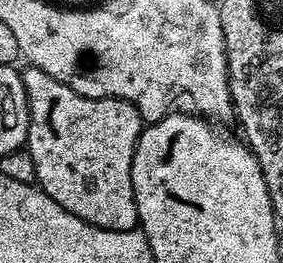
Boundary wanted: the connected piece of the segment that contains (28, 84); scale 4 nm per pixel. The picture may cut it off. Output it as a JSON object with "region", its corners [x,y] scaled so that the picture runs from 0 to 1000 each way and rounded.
{"region":[[[99,247],[88,266],[81,266],[78,289],[85,297],[85,342],[99,365],[99,532],[92,540],[92,563],[99,586],[120,605],[127,700],[152,719],[163,741],[177,741],[177,757],[191,757],[191,772],[205,772],[226,787],[233,802],[247,802],[269,817],[276,833],[290,833],[332,863],[360,863],[389,878],[445,878],[449,871],[484,867],[488,787],[473,772],[466,608],[473,605],[473,559],[488,544],[495,494],[502,487],[491,422],[484,422],[456,384],[435,384],[413,369],[307,369],[304,361],[276,361],[276,346],[261,346],[247,331],[205,316],[205,300],[163,285],[163,270],[148,270],[117,247]]]}

